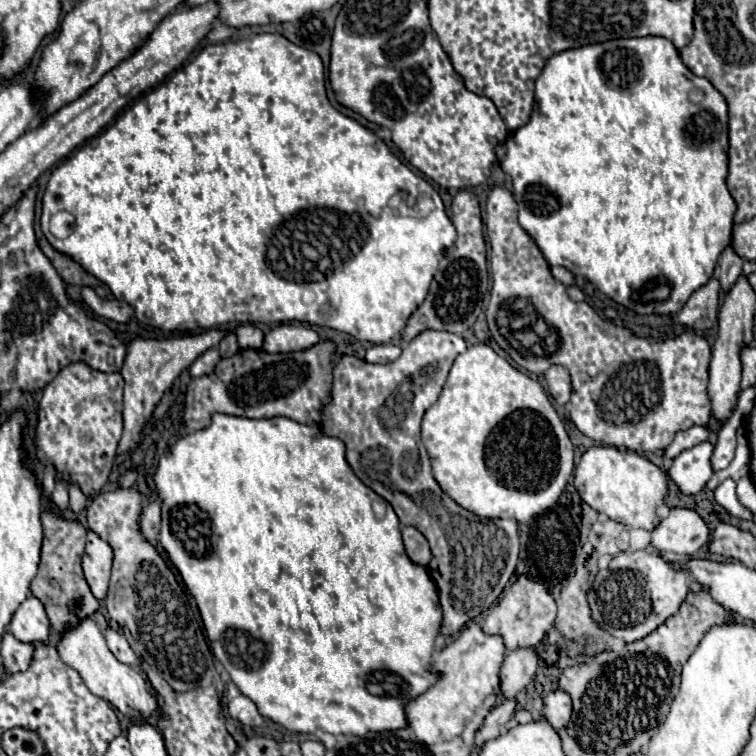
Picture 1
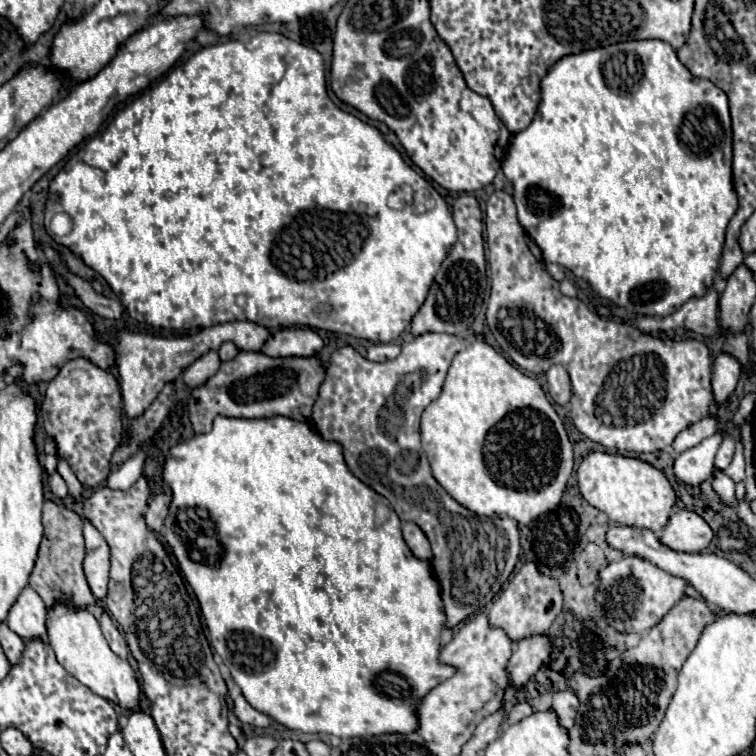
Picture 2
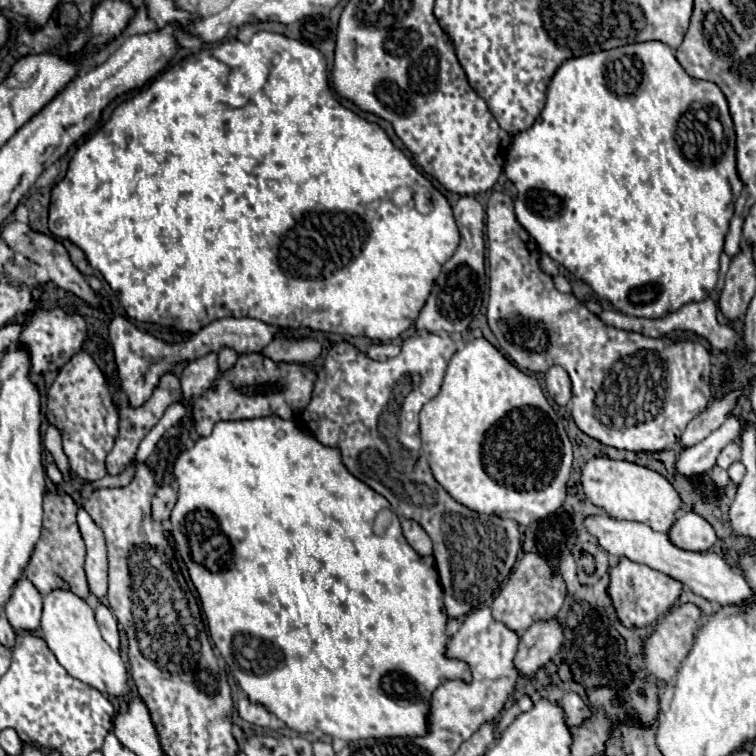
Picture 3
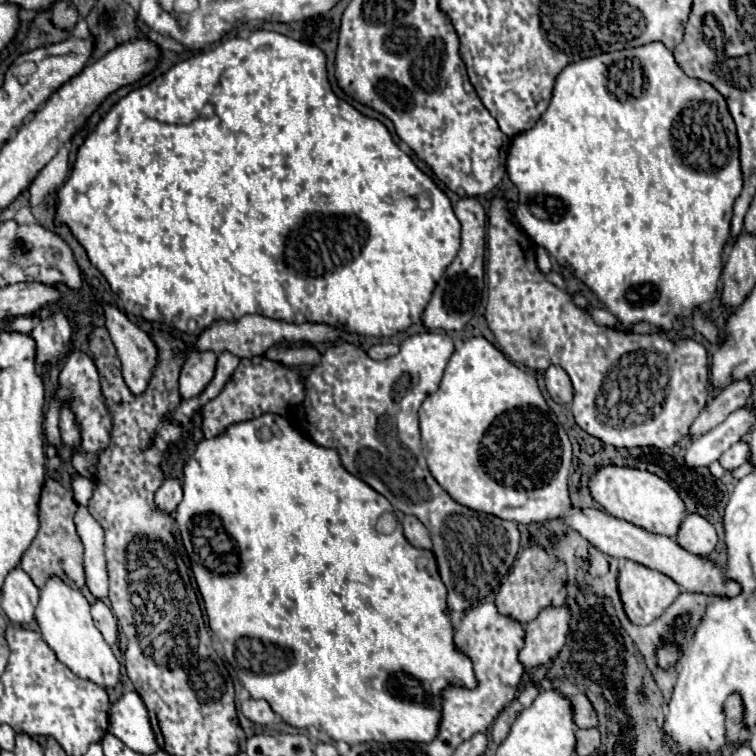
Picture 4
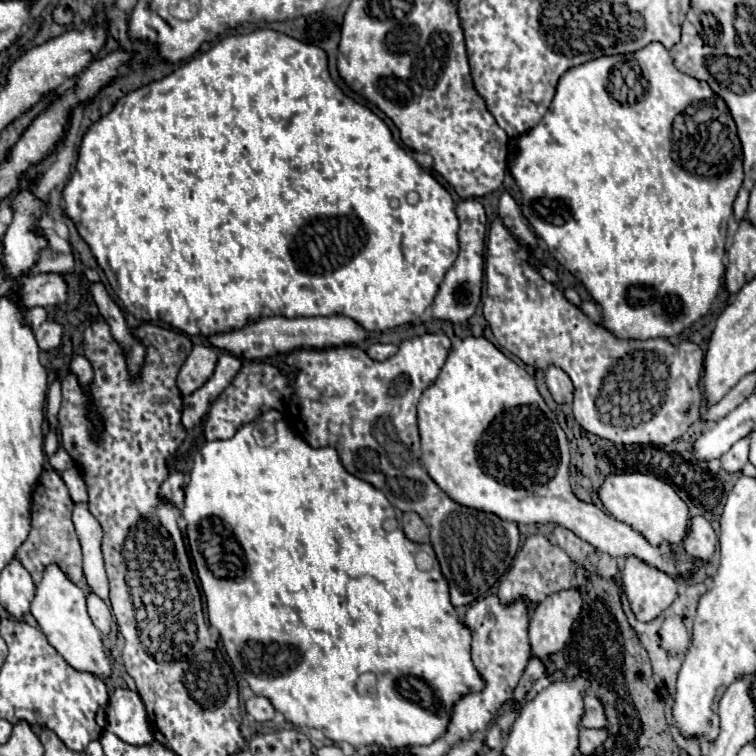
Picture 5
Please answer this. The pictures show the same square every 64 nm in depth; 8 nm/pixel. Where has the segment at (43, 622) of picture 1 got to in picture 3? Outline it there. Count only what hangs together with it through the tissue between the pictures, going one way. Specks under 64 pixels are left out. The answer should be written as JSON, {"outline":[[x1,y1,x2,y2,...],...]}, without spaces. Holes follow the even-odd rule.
{"outline":[[20,576,20,580,14,584,12,596,8,598,8,604,4,606,4,612,10,626,16,632,36,630,40,626,42,596,26,576]]}

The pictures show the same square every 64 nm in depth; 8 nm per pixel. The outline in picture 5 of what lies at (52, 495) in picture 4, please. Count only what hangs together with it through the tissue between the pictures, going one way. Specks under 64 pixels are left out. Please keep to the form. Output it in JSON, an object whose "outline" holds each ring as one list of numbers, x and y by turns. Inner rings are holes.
{"outline":[[46,468,40,474,38,484,36,484,36,488,32,492,32,508,30,508,32,528,30,528,30,534,24,540,24,544,20,544,20,548,18,548,20,554,16,552,16,556,20,556,20,562,30,572,34,582,40,582,42,570,52,562,60,564,64,574,74,584,78,584,80,578,84,576,82,574,82,550,80,550,80,542,76,538,74,524,72,524,72,518,70,518,72,508,74,508,74,502,72,502,70,494,68,494,68,488,62,482,60,474,56,470,52,470,52,468]]}

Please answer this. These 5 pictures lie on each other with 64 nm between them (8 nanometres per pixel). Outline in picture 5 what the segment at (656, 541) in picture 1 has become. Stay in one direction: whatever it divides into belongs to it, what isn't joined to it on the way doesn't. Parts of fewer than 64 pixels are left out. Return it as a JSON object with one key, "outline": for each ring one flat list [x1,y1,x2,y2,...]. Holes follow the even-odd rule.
{"outline":[[702,516,692,518,688,536,684,540,684,550,688,552,688,556,706,564,706,562,710,562,710,558,716,550,716,544,718,544,718,536,716,536,712,524]]}

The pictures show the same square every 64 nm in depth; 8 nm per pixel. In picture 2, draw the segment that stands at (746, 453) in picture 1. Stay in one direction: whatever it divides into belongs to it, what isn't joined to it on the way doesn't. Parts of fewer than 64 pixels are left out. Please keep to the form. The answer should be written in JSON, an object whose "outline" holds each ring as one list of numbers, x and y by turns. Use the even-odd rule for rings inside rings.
{"outline":[[738,440,738,444,736,444,738,448,736,448,736,454,734,454,734,460,732,460,732,464,724,470,734,482,742,482,744,480,744,456,742,456,742,442]]}

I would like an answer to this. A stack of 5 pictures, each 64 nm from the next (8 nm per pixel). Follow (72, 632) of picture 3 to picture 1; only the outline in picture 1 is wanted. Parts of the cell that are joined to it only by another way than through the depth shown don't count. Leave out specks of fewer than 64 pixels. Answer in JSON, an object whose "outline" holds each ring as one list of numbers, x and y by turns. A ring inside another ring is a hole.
{"outline":[[84,618,84,620,80,620,80,624,64,628,56,636,56,650,62,658,62,662,80,674,80,678,84,680,84,684,88,686,88,690,92,694,108,700,122,714,126,714,134,720,148,720,150,714,154,714,158,710,158,702,150,694,150,688,148,688,144,676,138,670,130,668,128,664,122,664,120,660,116,660,116,656,106,646,104,634,100,632,100,628,96,626,96,622,92,618]]}

